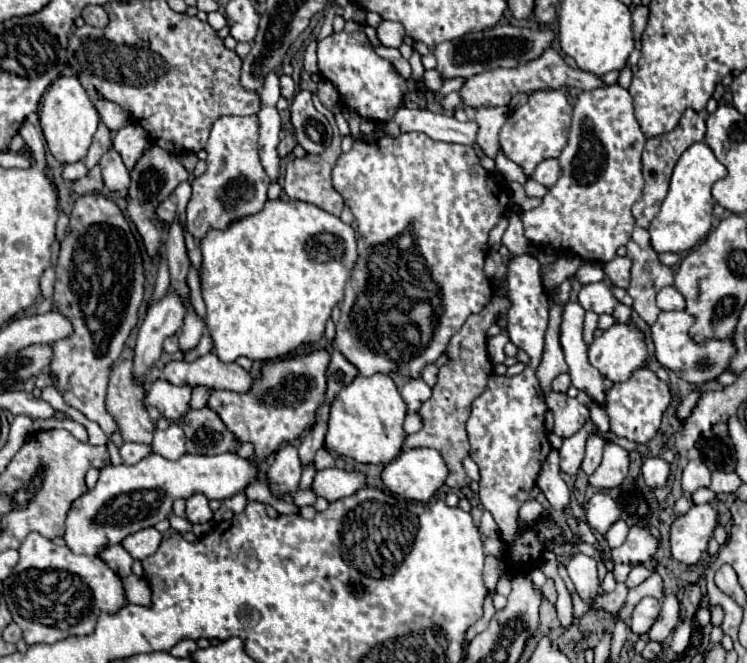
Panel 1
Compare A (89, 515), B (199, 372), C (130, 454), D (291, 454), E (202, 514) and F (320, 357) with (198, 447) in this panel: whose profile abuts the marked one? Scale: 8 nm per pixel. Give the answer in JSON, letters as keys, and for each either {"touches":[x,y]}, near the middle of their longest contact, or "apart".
{"A":{"touches":[210,454]},"B":"apart","C":"apart","D":"apart","E":"apart","F":{"touches":[224,422]}}

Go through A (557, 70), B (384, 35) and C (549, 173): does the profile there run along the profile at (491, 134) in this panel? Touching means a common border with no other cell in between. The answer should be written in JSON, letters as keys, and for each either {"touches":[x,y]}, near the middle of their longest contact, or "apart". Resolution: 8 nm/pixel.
{"A":{"touches":[489,106]},"B":"apart","C":"apart"}

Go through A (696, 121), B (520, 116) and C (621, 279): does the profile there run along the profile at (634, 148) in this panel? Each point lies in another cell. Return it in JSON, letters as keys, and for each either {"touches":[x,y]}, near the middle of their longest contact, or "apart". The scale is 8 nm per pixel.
{"A":{"touches":[643,183]},"B":{"touches":[568,130]},"C":{"touches":[609,261]}}

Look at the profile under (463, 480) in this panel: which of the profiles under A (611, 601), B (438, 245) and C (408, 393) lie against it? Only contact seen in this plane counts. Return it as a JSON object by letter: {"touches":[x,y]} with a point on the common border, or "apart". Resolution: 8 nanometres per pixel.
{"A":"apart","B":{"touches":[466,320]},"C":{"touches":[426,400]}}

